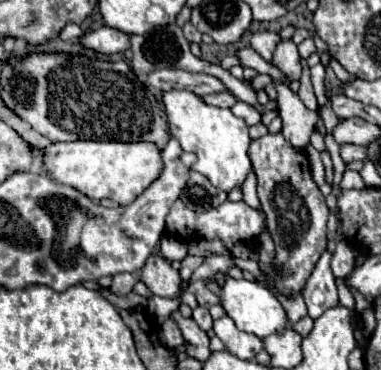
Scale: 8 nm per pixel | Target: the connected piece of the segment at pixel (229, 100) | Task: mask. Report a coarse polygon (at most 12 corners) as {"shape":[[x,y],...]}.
{"shape":[[230,91],[202,97],[216,107],[232,107],[236,97]]}

